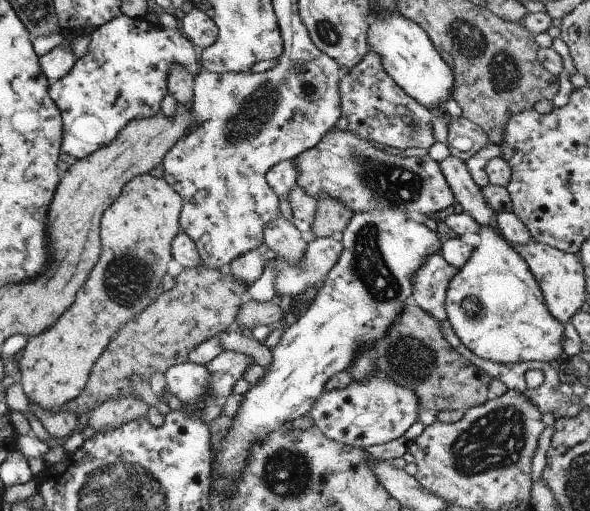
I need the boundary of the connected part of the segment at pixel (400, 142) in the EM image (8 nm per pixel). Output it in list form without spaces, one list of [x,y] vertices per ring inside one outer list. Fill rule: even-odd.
[[[370,52],[341,80],[340,110],[342,118],[347,120],[348,130],[358,138],[371,140],[389,148],[405,150],[406,148],[427,148],[436,143],[432,132],[433,109],[427,109],[423,104],[408,96],[385,72],[380,57]]]

